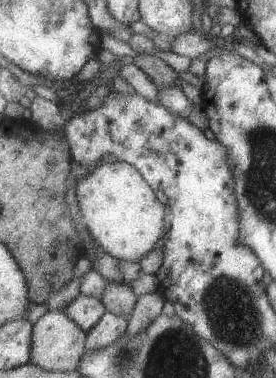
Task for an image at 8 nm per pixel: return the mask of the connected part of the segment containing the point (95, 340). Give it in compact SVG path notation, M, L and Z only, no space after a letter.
M109 311L98 326L89 333L87 348L92 351L112 345L129 332L130 324L131 320L126 316Z

